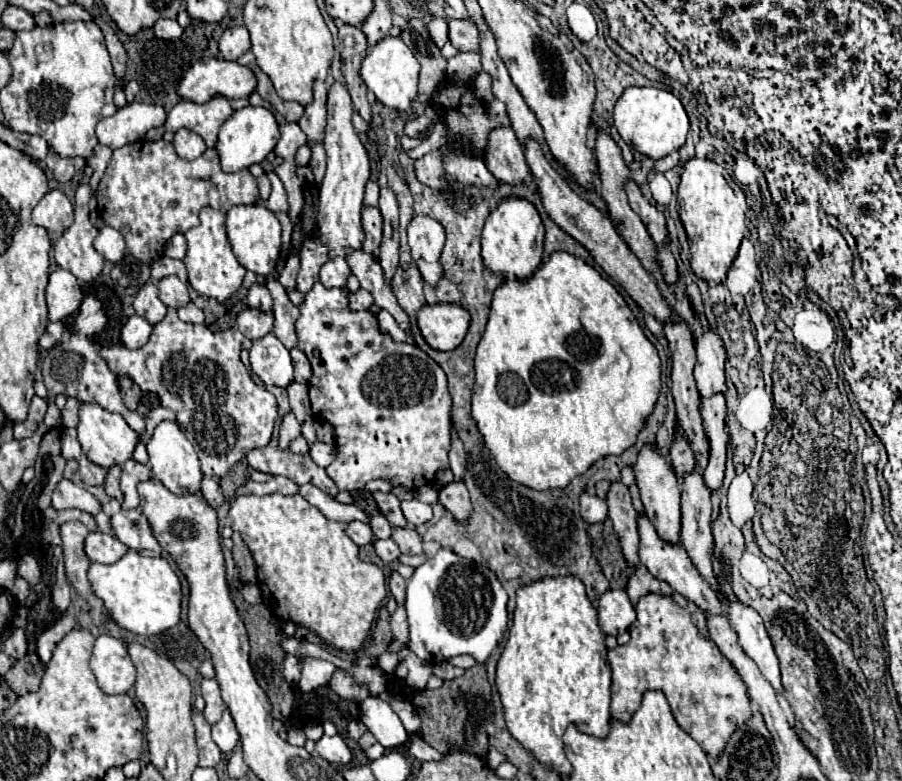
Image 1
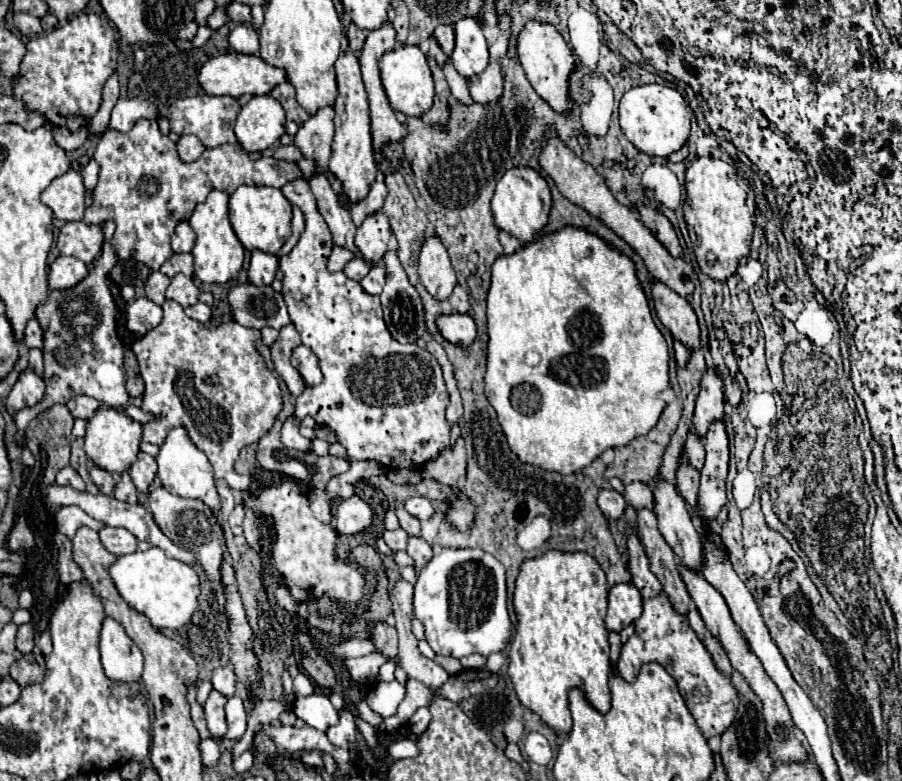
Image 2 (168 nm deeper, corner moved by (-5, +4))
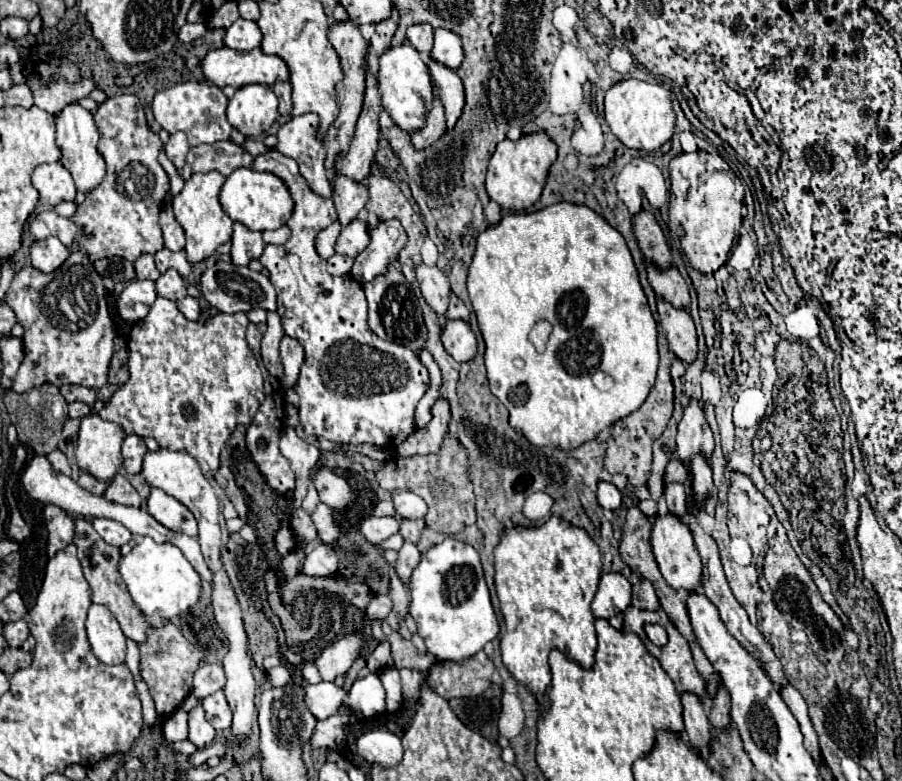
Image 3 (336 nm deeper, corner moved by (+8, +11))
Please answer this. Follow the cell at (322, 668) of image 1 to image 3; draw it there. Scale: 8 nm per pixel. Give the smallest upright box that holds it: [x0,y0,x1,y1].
[265,665,291,687]

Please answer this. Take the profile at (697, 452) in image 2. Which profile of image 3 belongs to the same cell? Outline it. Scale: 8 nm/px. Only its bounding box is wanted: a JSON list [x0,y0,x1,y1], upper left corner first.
[665,459,689,483]

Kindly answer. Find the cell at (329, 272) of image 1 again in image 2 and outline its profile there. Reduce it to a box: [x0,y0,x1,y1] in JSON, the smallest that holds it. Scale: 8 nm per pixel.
[328,246,354,272]

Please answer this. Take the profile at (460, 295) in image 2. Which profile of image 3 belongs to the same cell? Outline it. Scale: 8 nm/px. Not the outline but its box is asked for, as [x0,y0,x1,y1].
[445,293,469,321]

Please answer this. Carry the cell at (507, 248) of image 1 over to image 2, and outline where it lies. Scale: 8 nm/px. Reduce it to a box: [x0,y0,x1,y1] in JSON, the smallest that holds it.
[492,166,552,244]

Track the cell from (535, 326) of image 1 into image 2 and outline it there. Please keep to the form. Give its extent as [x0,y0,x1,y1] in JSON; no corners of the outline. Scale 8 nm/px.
[486,226,668,474]

